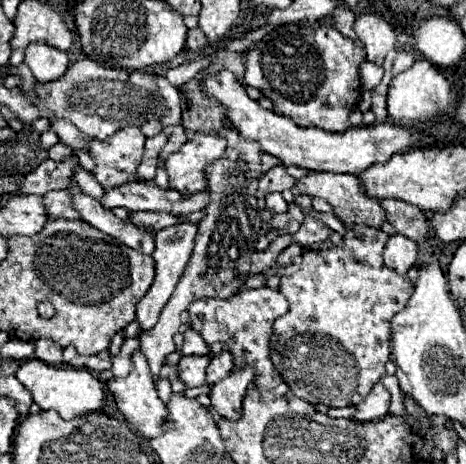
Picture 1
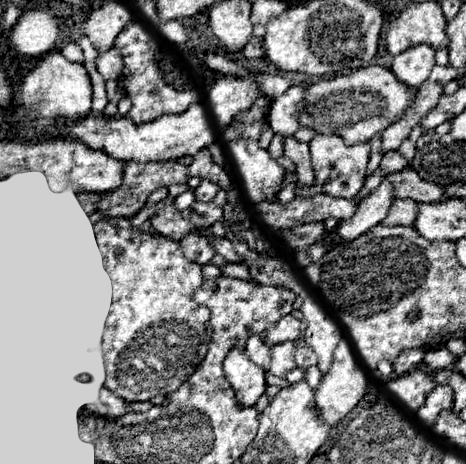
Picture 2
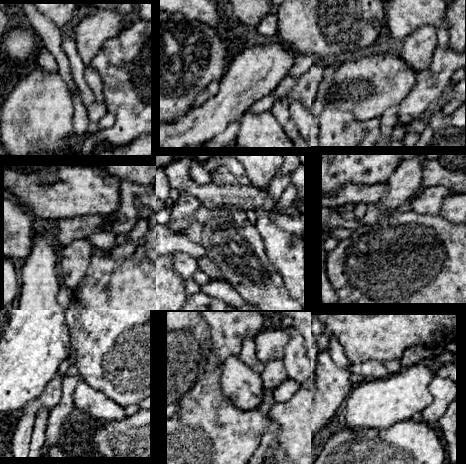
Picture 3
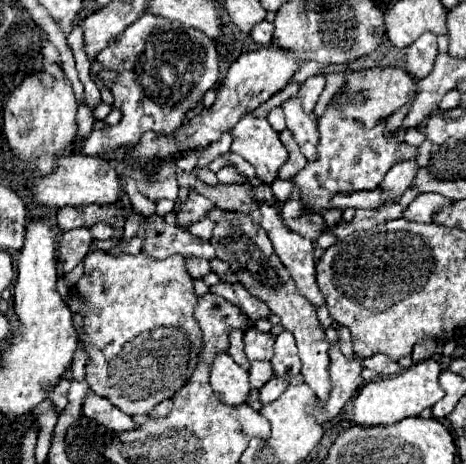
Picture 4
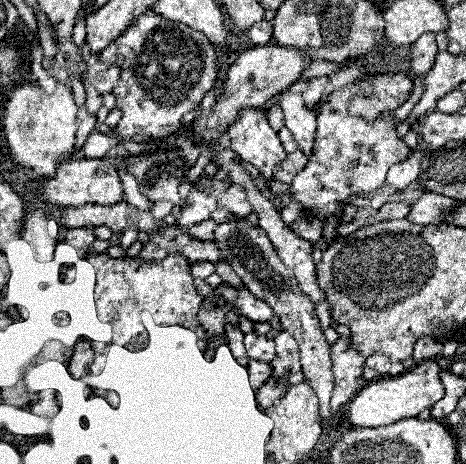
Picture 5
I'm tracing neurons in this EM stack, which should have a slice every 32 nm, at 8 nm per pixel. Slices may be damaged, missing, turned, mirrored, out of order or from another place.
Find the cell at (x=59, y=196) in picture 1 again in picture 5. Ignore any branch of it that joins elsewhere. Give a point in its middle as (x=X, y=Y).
(x=427, y=211)

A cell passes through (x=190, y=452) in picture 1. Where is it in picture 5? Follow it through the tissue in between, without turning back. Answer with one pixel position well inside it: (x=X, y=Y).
(x=295, y=420)

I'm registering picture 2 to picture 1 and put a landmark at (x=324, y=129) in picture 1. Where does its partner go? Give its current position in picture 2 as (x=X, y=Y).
(x=156, y=117)

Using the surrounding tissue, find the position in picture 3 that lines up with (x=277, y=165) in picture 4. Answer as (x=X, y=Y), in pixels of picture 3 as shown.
(x=269, y=166)

